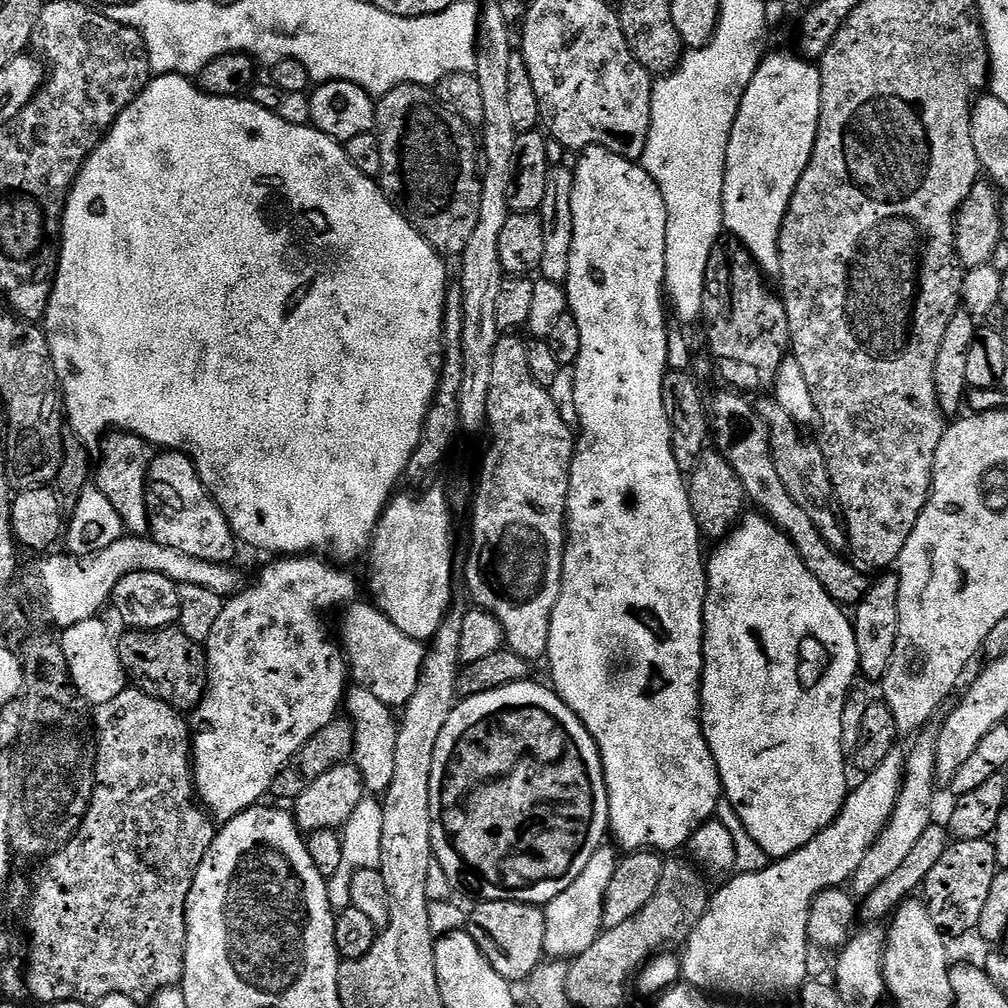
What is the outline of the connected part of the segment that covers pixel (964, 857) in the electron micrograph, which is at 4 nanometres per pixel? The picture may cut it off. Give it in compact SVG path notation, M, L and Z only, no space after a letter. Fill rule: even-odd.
M991 839L949 843L946 854L942 854L922 885L922 900L927 905L934 926L949 937L975 933L980 927L982 909L986 907L986 898L997 871L996 846Z

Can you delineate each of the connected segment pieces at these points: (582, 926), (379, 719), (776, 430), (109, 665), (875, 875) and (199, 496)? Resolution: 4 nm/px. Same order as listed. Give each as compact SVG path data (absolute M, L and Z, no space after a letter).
M601 846L578 878L544 908L544 950L549 957L581 956L586 950L590 950L590 946L594 946L596 937L600 935L604 898L618 863L618 855L608 847Z
M359 685L347 689L344 703L347 717L353 726L352 762L363 778L365 791L374 796L383 795L392 782L394 757L399 723L393 709L382 704L374 694Z
M787 418L771 421L770 439L772 442L772 457L778 470L778 478L782 478L782 486L806 510L810 517L810 522L820 531L823 538L832 549L842 552L847 549L847 532L842 527L841 517L834 507L834 497L832 485L828 483L828 471L824 465L824 455L820 453L819 447L815 443L806 444L800 441L801 431Z
M100 618L83 620L70 628L63 629L59 641L63 650L64 664L69 672L67 675L70 680L72 675L71 683L81 701L95 706L102 702L110 702L110 698L124 691L126 677L124 667L120 664L118 644L114 636L112 640L107 626L100 621Z
M924 730L913 740L916 741L913 742L912 749L907 749L904 758L904 781L892 810L892 816L888 819L888 825L884 827L882 834L874 842L874 846L870 846L866 858L862 858L862 866L858 866L858 870L850 881L850 888L857 892L857 897L868 896L880 882L889 878L898 866L902 866L905 857L908 857L910 850L917 845L918 838L925 833L926 826L934 823L932 803L936 800L936 788L938 789L936 738L931 731L928 733L928 730Z
M183 454L161 455L158 463L148 472L153 485L148 490L148 522L151 535L162 546L182 550L190 558L200 558L214 564L229 563L238 549L238 541L232 535L232 527L217 506L216 501L204 489L204 483L196 473L196 465Z

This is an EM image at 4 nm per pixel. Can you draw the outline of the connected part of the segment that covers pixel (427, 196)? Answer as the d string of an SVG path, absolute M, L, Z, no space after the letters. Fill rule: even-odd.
M403 84L390 91L380 102L374 134L379 138L382 170L378 183L392 205L404 213L426 238L428 245L445 258L459 257L466 250L470 234L478 223L482 205L481 169L478 167L478 140L469 124L455 112L439 110L433 93L423 85Z

